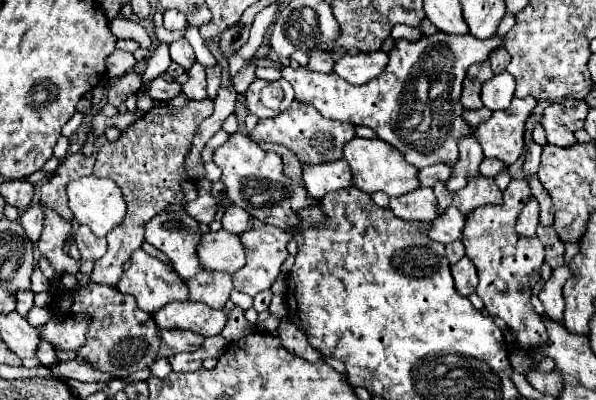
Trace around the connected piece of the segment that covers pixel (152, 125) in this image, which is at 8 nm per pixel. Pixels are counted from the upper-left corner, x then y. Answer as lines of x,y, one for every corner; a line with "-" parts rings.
190,100
184,108
156,106
150,112
146,112
142,118
138,118
128,130
124,130
118,140
106,142
98,150
94,176
112,178
122,188
128,214
124,216
124,222
106,236
108,252
104,254
104,258
100,258
94,264
94,272
92,272
94,284
104,284
114,288
124,272
122,268
124,262
144,242
144,228
150,222
150,218
154,218
174,202
186,202
180,188
180,180
186,178
184,156
190,150
198,124
210,114
212,114
210,100
204,102

